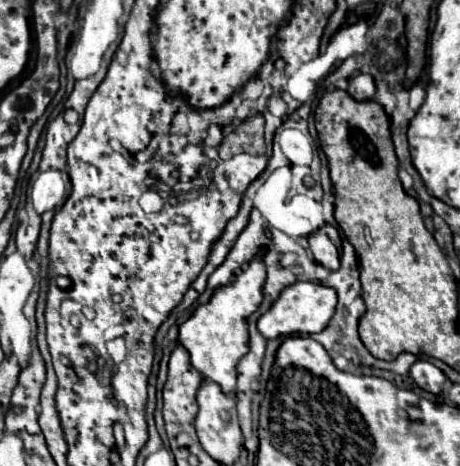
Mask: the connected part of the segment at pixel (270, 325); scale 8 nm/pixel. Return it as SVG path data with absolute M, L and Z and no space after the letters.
M297 281L279 295L279 299L265 315L261 315L261 319L257 321L257 329L265 339L277 339L289 335L313 335L327 327L329 319L335 313L335 305L337 305L337 293L331 287L325 287L321 283Z

